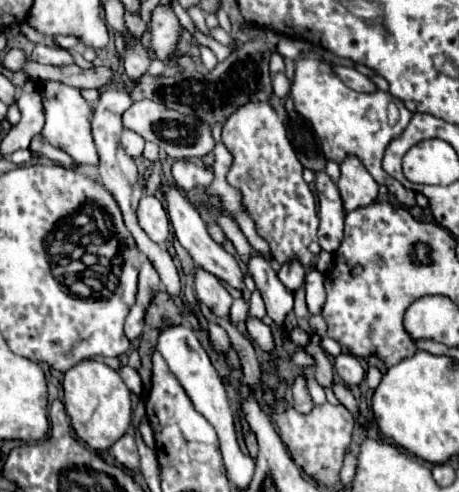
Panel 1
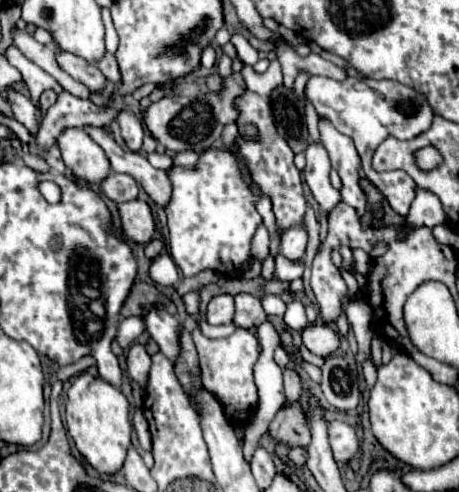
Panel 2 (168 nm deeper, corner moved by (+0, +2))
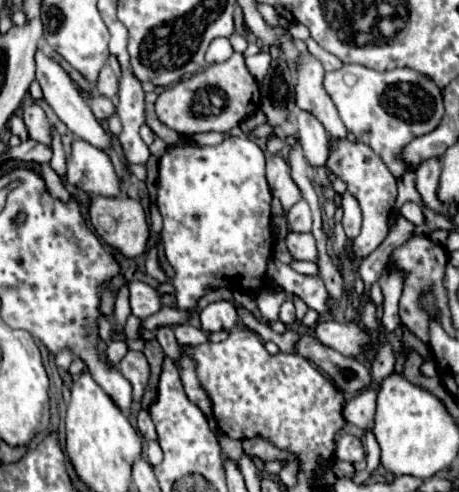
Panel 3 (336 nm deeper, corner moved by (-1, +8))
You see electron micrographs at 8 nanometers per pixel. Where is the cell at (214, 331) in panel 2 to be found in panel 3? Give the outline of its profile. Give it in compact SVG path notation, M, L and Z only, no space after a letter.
M181 324L175 328L175 337L180 344L199 345L209 340L209 332L197 330L189 324Z

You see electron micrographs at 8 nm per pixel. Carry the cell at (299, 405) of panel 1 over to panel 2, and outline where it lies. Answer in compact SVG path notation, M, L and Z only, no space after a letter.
M298 404L282 408L270 422L268 436L276 444L306 448L310 444L310 428L302 408Z

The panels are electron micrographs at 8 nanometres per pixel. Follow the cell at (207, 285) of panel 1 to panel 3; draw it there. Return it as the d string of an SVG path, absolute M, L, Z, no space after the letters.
M219 300L219 302L211 302L207 308L201 310L201 324L203 330L207 332L217 332L221 328L231 330L235 322L237 322L237 310L233 302Z

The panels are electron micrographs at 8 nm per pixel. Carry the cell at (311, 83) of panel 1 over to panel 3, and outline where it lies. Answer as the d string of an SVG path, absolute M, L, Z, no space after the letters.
M345 64L341 70L325 72L323 86L325 86L327 94L331 96L333 104L337 106L345 128L355 134L357 142L367 144L385 162L385 166L391 170L391 174L395 178L401 178L407 172L407 166L397 158L401 148L407 142L411 142L413 138L431 132L443 118L443 98L441 98L441 90L437 88L437 84L431 78L427 78L415 70L409 70L409 68L377 72L377 70L359 66L359 64Z

